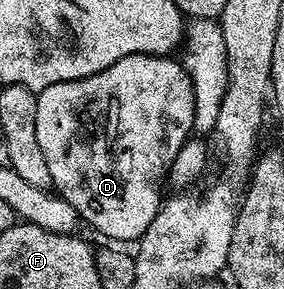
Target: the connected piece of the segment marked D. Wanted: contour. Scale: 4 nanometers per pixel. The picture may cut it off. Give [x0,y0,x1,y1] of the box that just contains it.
[35,53,194,243]

